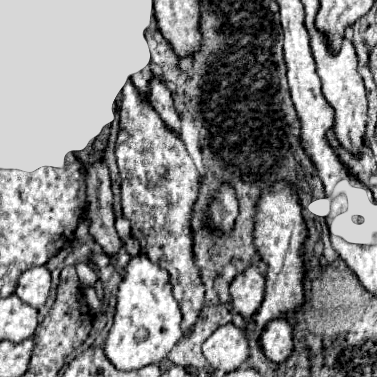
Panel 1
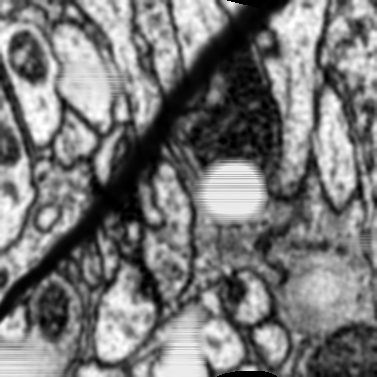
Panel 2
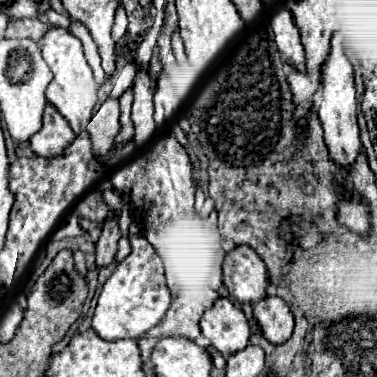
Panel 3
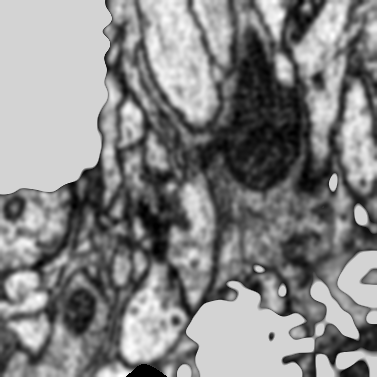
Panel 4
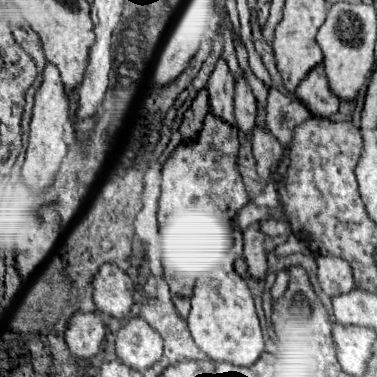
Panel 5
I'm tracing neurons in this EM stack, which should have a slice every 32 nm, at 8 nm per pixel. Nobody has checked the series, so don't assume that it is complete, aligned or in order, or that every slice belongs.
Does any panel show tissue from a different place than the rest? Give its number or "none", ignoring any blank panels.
none

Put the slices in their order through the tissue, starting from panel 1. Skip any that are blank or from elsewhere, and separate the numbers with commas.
1, 5, 3, 4, 2

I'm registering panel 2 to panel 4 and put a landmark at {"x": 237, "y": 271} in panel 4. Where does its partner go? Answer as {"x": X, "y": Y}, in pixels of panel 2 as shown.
{"x": 216, "y": 270}

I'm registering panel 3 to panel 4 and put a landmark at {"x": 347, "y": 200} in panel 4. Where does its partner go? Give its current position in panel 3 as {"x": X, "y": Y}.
{"x": 333, "y": 184}

